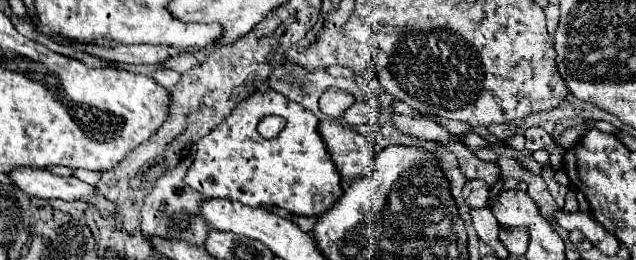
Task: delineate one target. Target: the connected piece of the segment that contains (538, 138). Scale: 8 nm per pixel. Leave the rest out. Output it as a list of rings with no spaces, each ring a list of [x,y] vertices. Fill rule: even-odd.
[[[528,127],[526,131],[510,137],[504,141],[506,147],[514,147],[518,151],[524,151],[524,153],[534,153],[536,149],[546,149],[550,153],[550,165],[554,169],[562,169],[564,163],[562,163],[562,155],[564,155],[564,149],[560,145],[554,143],[554,139],[544,131],[544,127]]]

